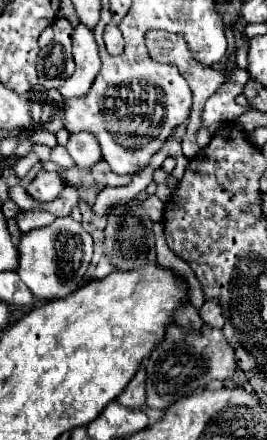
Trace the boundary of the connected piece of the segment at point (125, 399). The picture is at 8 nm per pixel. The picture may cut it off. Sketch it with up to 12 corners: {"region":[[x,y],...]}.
{"region":[[144,365],[116,403],[142,409],[146,399]]}

